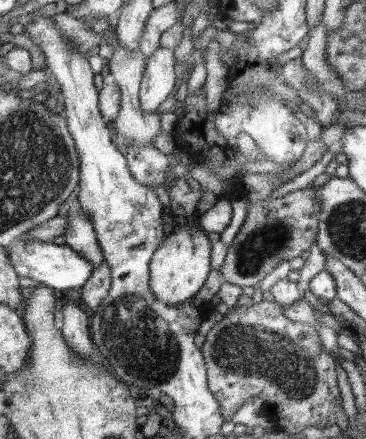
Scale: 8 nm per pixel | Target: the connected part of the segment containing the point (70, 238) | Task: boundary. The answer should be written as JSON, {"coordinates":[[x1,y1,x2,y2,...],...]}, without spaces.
{"coordinates":[[80,208,79,211,72,214,67,212,64,217,67,219,67,227,62,234,65,236,64,244,89,259,94,269,99,268,104,263,104,256,89,215]]}

